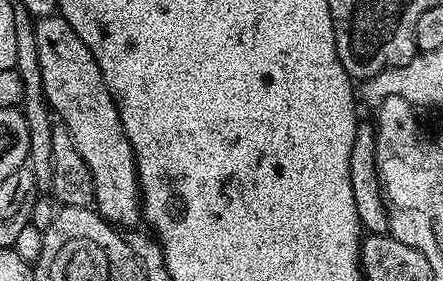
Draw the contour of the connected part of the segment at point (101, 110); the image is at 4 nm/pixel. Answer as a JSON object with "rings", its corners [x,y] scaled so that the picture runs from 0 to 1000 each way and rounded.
{"rings":[[[120,57],[95,64],[81,78],[81,153],[86,157],[86,235],[95,242],[95,313],[99,349],[124,416],[158,470],[167,498],[167,527],[185,569],[194,569],[194,598],[208,630],[208,701],[212,744],[262,811],[298,804],[321,776],[316,712],[316,644],[307,633],[307,544],[298,534],[293,498],[284,498],[275,427],[266,384],[257,370],[253,335],[239,313],[239,285],[230,270],[230,242],[212,214],[203,171],[176,142],[176,114],[158,100],[147,64]]]}

